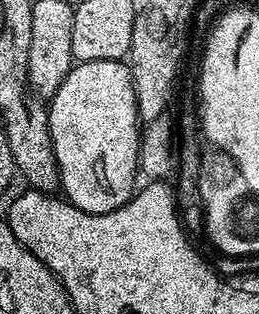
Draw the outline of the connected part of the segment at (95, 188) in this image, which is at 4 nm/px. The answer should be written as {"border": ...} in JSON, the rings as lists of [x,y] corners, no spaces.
{"border":[[[122,60],[78,62],[67,73],[63,85],[48,100],[51,141],[61,174],[64,198],[92,215],[111,213],[129,202],[135,194],[133,182],[139,179],[139,118],[132,73]]]}

